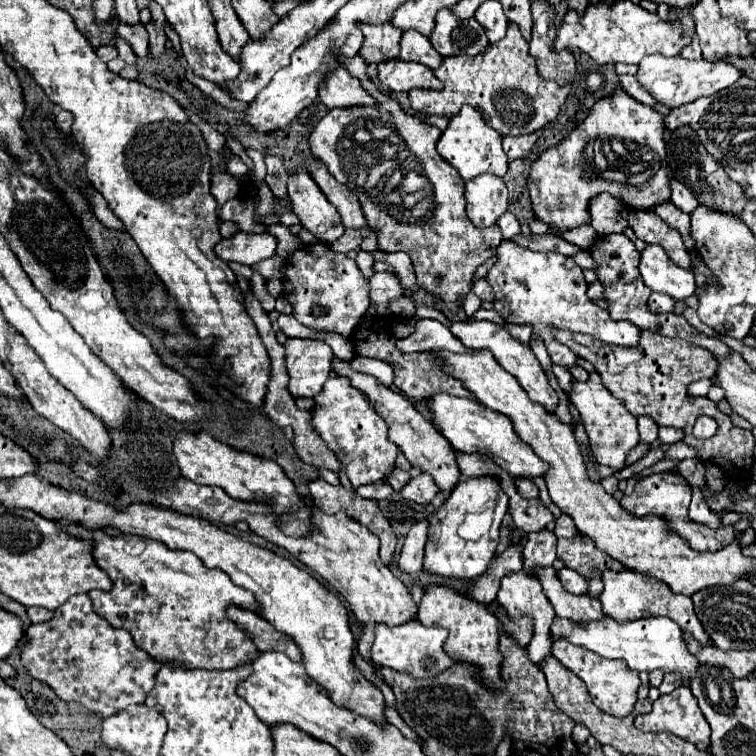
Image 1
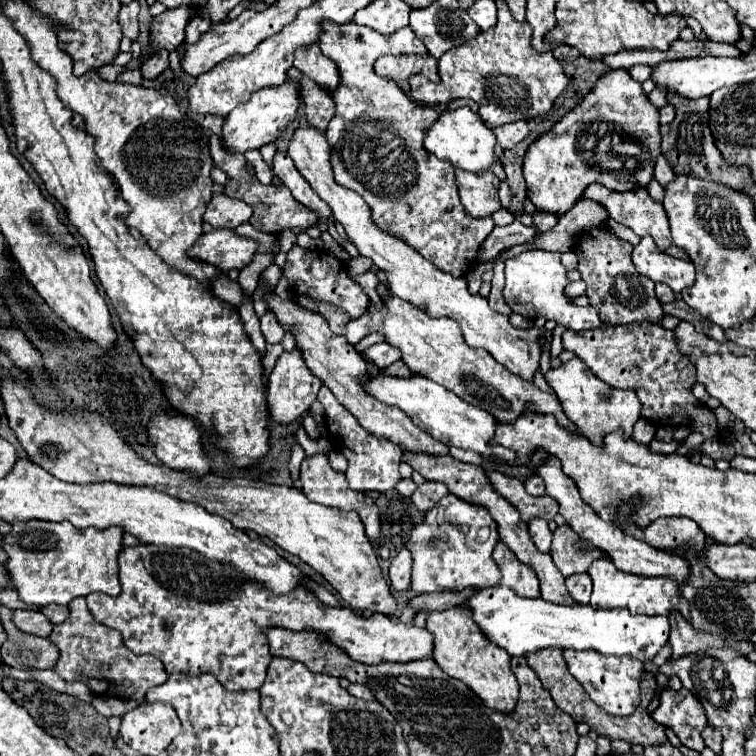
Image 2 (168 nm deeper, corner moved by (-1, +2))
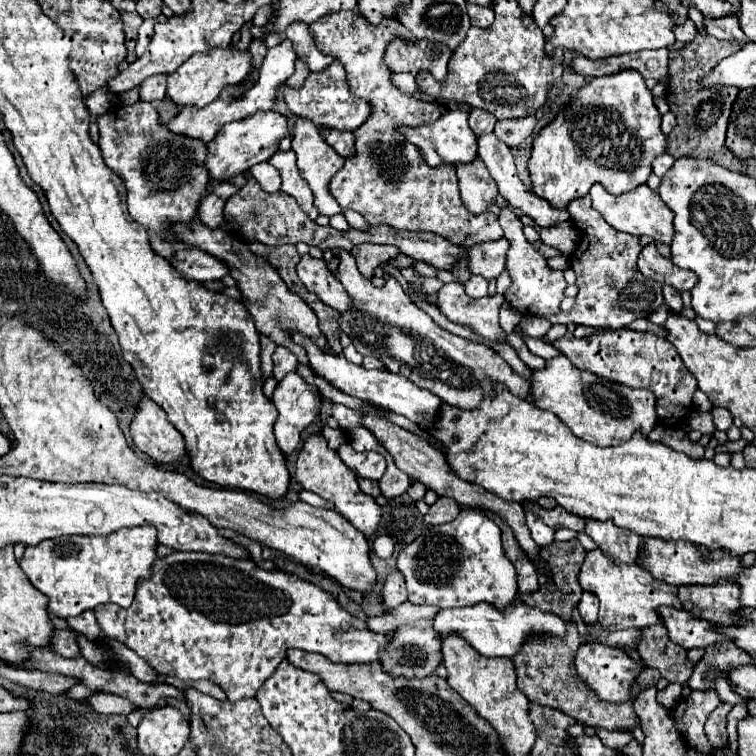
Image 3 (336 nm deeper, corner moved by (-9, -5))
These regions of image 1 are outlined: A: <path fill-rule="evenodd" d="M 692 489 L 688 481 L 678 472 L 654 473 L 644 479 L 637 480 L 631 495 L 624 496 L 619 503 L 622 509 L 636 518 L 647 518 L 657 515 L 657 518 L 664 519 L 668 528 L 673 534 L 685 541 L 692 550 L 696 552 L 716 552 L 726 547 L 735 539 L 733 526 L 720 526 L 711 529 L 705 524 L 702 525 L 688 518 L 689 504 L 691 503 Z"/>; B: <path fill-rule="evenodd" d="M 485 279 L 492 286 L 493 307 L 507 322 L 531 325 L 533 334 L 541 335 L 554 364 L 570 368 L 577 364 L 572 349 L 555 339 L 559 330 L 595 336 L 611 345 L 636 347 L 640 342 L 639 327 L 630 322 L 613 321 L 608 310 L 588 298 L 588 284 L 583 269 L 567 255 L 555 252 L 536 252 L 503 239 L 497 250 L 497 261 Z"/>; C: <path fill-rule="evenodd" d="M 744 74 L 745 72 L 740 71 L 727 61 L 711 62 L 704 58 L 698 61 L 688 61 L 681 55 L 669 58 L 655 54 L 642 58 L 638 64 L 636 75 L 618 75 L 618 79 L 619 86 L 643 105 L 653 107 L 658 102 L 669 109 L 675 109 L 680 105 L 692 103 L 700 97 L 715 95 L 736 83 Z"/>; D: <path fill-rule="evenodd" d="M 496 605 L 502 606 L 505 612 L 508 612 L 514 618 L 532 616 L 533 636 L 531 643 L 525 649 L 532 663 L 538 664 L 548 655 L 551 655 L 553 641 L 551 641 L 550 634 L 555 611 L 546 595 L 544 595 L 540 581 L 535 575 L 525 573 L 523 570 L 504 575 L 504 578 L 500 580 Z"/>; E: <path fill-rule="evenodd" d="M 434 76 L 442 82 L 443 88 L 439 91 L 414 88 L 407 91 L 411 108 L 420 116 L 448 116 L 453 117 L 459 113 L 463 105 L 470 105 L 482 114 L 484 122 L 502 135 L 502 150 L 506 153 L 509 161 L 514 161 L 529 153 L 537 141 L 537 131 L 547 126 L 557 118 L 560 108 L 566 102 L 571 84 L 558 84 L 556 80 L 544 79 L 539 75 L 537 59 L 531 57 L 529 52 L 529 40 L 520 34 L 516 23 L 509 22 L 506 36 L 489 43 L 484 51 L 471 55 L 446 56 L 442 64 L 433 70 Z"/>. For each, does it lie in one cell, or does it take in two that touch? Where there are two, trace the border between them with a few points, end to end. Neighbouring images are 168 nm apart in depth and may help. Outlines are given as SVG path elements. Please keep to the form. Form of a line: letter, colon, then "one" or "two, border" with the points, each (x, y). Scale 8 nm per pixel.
A: one
B: one
C: two, border (635, 75), (635, 78), (657, 101)
D: one
E: two, border (536, 132), (521, 135), (506, 134), (502, 136)

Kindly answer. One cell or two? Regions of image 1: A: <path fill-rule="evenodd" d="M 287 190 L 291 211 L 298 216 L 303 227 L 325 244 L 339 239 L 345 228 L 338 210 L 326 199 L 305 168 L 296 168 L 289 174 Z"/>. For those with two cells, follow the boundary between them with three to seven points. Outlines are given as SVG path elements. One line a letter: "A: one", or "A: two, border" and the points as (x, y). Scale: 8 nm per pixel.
A: one

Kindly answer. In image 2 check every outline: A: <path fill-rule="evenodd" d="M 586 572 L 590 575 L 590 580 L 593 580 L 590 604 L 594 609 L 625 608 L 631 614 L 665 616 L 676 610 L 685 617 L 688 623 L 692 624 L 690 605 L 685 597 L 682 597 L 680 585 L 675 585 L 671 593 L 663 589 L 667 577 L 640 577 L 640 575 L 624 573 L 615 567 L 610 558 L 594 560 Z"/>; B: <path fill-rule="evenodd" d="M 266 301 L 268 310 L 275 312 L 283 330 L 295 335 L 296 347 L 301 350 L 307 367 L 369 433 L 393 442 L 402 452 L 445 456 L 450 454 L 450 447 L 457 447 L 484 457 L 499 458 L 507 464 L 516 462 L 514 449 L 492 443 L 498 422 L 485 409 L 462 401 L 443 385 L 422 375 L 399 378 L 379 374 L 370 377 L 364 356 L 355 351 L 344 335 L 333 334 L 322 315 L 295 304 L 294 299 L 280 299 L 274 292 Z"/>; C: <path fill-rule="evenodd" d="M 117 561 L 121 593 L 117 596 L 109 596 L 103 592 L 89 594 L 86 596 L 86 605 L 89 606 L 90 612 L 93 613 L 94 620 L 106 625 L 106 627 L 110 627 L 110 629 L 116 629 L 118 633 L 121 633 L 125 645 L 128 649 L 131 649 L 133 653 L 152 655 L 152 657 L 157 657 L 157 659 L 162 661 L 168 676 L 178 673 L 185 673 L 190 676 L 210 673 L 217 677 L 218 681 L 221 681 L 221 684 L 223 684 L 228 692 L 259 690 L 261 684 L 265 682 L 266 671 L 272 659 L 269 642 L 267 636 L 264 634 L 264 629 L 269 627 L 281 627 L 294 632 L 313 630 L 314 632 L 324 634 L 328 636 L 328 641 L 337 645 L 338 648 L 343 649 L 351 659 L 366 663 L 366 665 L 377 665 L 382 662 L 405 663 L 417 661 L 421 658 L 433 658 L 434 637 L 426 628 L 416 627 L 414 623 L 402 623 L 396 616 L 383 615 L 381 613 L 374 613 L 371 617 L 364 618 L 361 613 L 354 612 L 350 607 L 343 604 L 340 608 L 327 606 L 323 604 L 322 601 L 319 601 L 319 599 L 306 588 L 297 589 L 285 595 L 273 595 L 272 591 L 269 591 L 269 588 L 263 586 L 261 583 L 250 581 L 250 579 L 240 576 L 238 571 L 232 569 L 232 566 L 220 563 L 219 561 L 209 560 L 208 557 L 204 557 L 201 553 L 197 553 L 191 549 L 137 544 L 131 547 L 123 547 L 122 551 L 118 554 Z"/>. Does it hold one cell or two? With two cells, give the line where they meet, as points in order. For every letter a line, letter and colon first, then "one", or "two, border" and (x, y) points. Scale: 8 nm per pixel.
A: one
B: two, border (369, 376), (362, 385), (367, 392), (382, 402), (400, 408), (420, 428), (450, 446)
C: one

